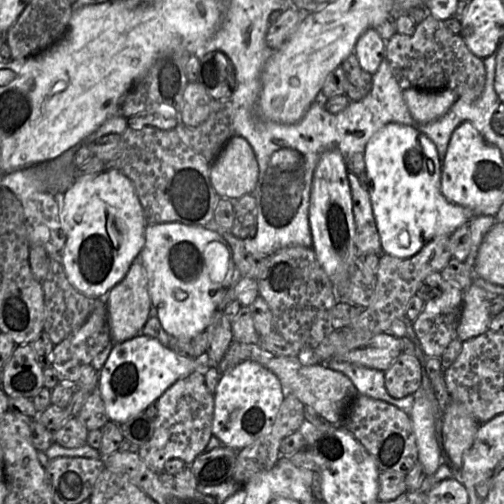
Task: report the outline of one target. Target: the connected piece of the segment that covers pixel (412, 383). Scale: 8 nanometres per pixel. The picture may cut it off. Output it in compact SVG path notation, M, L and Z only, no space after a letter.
M401 352L395 362L385 371L385 386L389 394L401 398L414 394L423 381L423 365L426 358Z

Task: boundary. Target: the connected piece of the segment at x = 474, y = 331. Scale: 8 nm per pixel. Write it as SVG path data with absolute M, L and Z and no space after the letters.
M473 283L463 292L463 306L457 327L457 337L468 340L489 329L491 319L488 292Z

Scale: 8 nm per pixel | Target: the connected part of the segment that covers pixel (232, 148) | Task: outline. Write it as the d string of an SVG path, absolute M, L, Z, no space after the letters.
M233 136L210 167L212 186L220 197L239 199L256 187L259 166L248 141Z

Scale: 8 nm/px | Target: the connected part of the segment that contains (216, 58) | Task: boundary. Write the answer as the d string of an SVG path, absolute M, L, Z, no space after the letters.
M209 51L200 57L199 83L202 84L212 99L231 100L232 91L236 85L235 83L232 84L234 74L235 69L233 63L223 52Z

